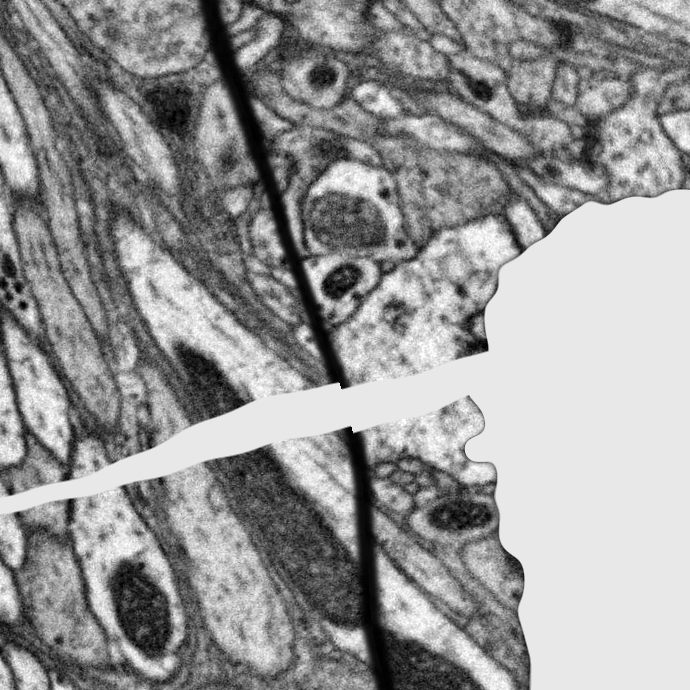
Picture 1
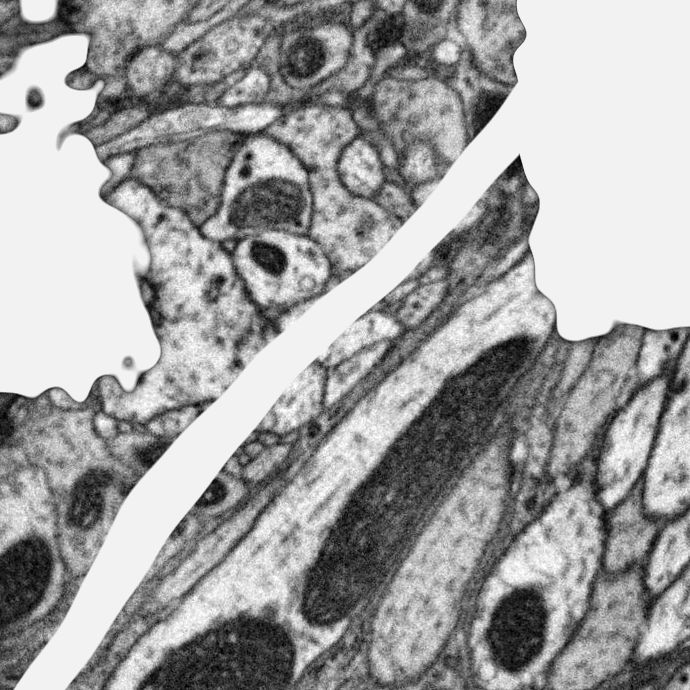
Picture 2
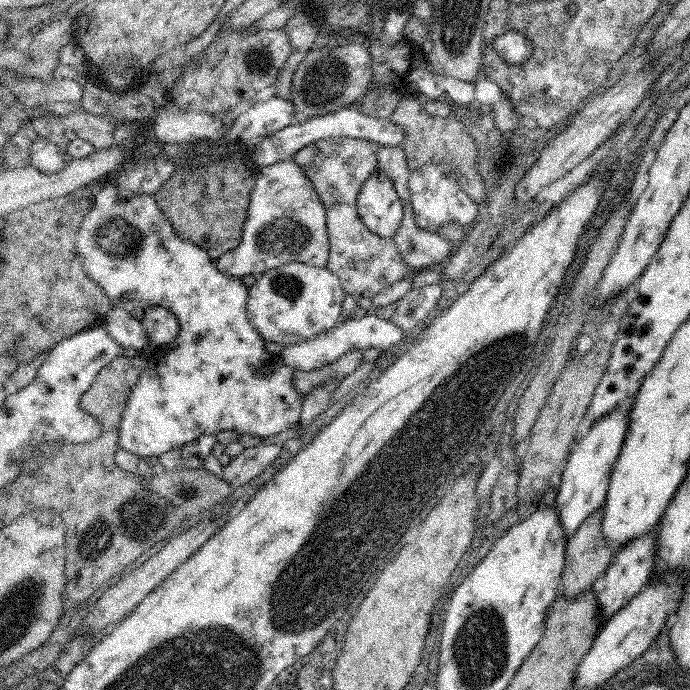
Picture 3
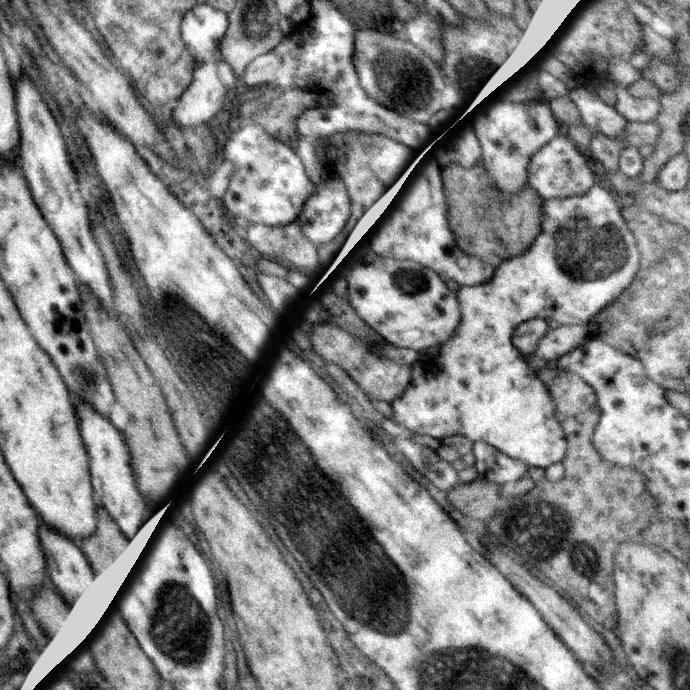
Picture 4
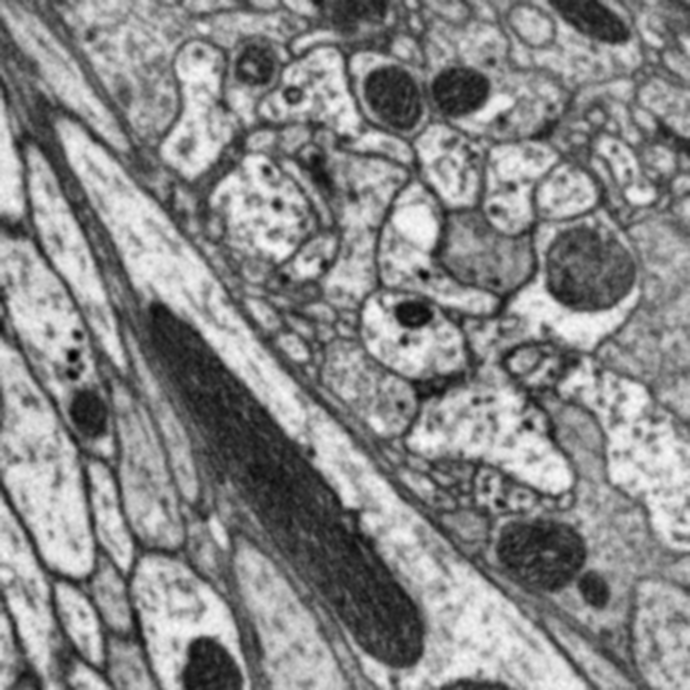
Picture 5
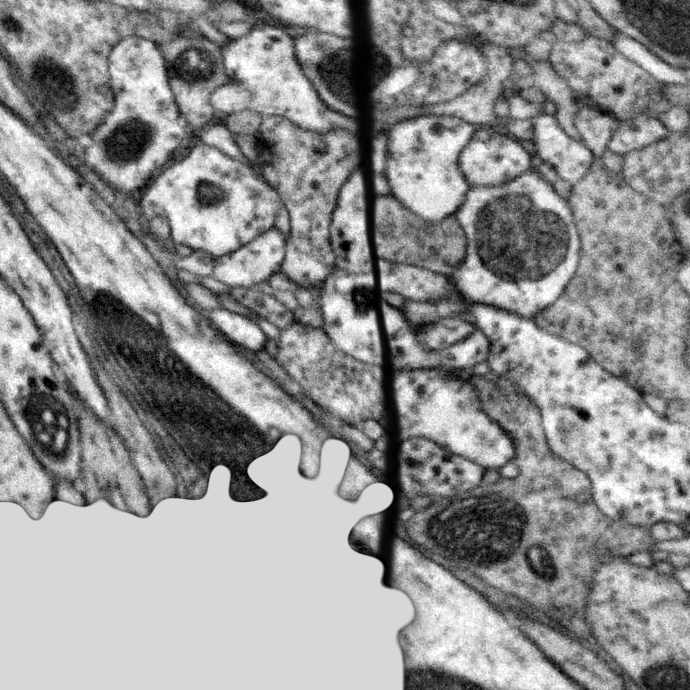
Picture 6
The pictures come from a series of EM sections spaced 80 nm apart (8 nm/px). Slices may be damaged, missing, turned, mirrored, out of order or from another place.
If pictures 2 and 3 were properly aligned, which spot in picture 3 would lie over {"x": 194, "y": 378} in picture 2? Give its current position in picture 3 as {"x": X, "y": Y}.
{"x": 207, "y": 410}

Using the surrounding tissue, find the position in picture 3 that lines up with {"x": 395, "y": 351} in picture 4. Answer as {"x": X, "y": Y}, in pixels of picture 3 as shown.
{"x": 300, "y": 353}

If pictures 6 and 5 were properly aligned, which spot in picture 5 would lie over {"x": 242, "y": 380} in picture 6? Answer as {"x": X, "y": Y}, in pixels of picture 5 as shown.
{"x": 277, "y": 390}

